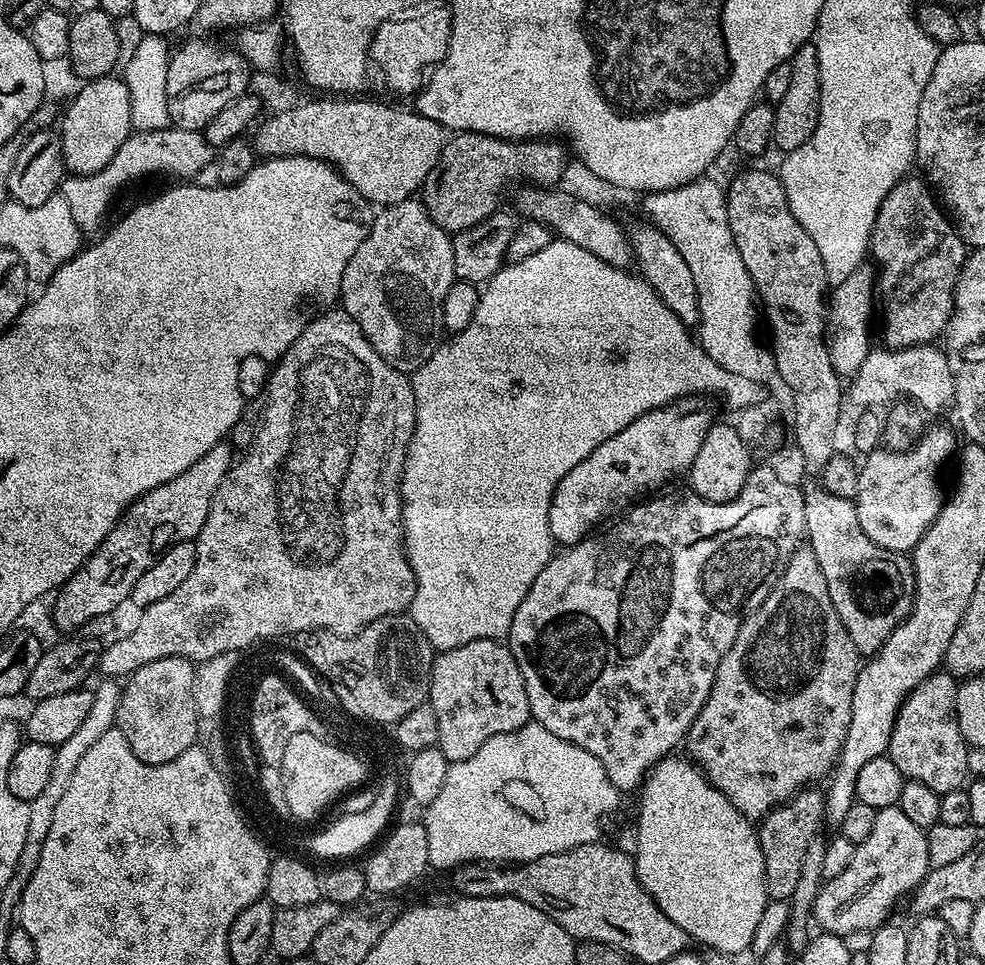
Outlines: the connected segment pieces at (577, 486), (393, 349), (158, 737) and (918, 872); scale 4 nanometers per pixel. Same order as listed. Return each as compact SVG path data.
M685 398L650 410L642 418L634 418L626 430L618 430L614 438L606 438L594 454L578 462L558 482L550 502L553 541L560 546L579 544L593 535L603 520L611 521L633 502L671 485L668 483L675 476L691 473L694 458L698 458L698 450L702 450L702 442L714 423L704 402L700 398Z
M416 198L389 204L377 212L380 213L377 216L375 213L368 225L368 237L360 242L358 250L354 250L354 258L346 262L339 303L387 364L411 374L428 361L430 354L434 354L446 332L442 322L442 302L450 286L457 283L452 236L431 221Z
M171 656L146 662L120 690L115 727L126 734L130 750L147 764L165 764L197 743L194 678L197 665L186 658Z
M900 807L881 808L874 818L874 826L866 839L856 845L854 858L850 858L850 866L838 874L838 878L827 881L817 894L812 908L812 916L821 925L823 931L831 936L843 936L852 938L855 932L871 933L889 919L888 916L896 908L900 899L907 897L922 882L922 878L930 871L928 863L928 851L926 850L925 829L914 826L906 814L902 814Z

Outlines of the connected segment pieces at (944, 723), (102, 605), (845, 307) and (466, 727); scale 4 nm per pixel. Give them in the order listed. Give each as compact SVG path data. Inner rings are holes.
M947 670L927 676L904 700L890 734L887 756L898 766L905 780L917 780L941 794L965 787L969 746L962 738L956 717L957 677Z
M228 442L218 443L206 450L190 470L182 470L178 478L170 478L170 482L132 501L98 550L94 550L88 561L55 593L56 602L51 605L55 627L80 630L92 618L112 611L118 602L131 597L134 582L154 566L166 549L178 542L195 541L206 522L206 514L210 514L214 494L228 477L233 463L231 446Z
M871 263L861 264L854 274L850 274L841 284L831 289L828 301L828 349L830 362L837 376L851 378L862 362L866 362L872 351L873 341L868 341L868 331L872 328L872 308L874 312L874 297L878 292L878 276Z
M475 640L466 642L466 646L440 652L432 662L427 703L431 704L438 717L438 747L449 764L470 758L470 754L474 754L478 746L486 742L486 738L518 730L532 720L530 698L526 698L526 682L522 678L522 670L518 670L518 662L507 643L499 640Z

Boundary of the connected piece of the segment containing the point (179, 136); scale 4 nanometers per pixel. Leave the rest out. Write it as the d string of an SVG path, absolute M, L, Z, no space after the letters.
M169 126L160 130L133 131L126 142L115 151L114 158L98 172L90 175L69 175L60 186L59 195L66 199L75 225L88 234L98 227L110 202L120 188L154 174L174 174L176 178L191 179L215 161L216 150L201 131L182 130Z

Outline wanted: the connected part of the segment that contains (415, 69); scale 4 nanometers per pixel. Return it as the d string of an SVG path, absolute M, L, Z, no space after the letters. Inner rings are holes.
M413 3L411 8L402 10L378 26L376 37L372 40L370 60L375 71L377 68L384 75L390 91L408 97L421 91L426 80L423 68L428 70L439 64L448 52L448 39L452 37L452 13L443 3L440 4Z

